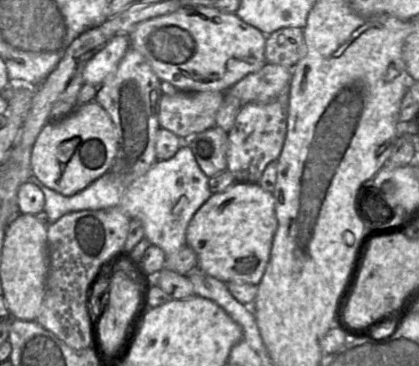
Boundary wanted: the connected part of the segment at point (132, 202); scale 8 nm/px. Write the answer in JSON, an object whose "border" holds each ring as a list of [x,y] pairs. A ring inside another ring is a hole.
{"border":[[[181,147],[166,161],[156,161],[152,167],[135,180],[106,172],[87,188],[72,196],[63,196],[43,185],[33,174],[28,182],[36,185],[44,195],[44,211],[49,224],[65,214],[84,210],[104,210],[119,207],[124,215],[141,222],[144,238],[159,247],[165,259],[186,245],[186,229],[197,210],[213,195],[209,178],[198,166],[190,147]]]}

